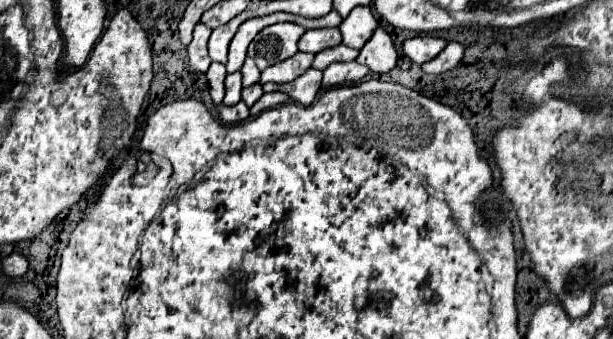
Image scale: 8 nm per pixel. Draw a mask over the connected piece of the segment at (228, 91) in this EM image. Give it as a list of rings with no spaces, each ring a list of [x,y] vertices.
[[[233,72],[233,74],[227,74],[227,78],[225,78],[225,98],[223,98],[223,104],[233,106],[239,100],[241,100],[241,72]]]

